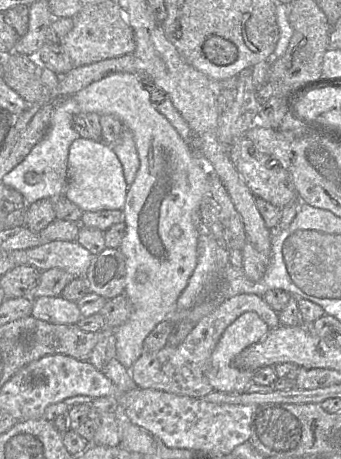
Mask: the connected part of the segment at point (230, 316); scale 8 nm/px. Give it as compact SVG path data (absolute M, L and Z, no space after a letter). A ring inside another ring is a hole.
M256 294L224 296L219 305L207 316L198 321L185 340L178 346L165 346L155 353L145 353L136 360L130 369L131 378L137 387L154 389L180 396L203 398L214 391L207 377L207 369L212 353L226 328L245 312L254 312L269 326L280 324L278 313Z

